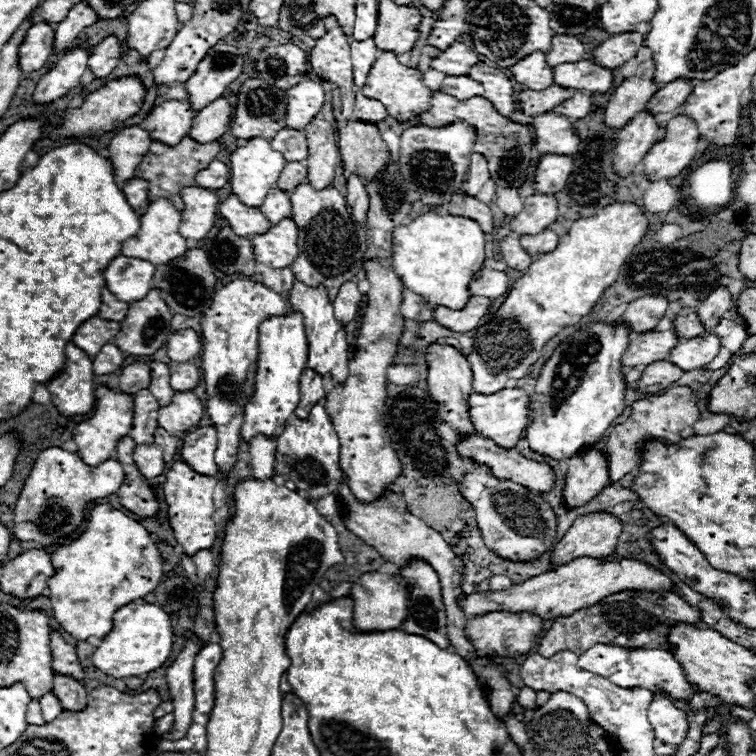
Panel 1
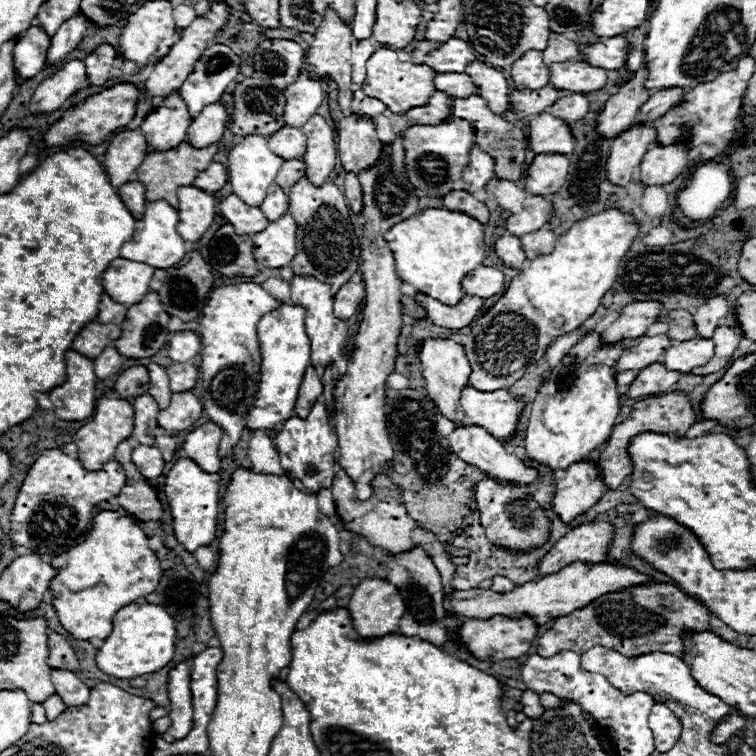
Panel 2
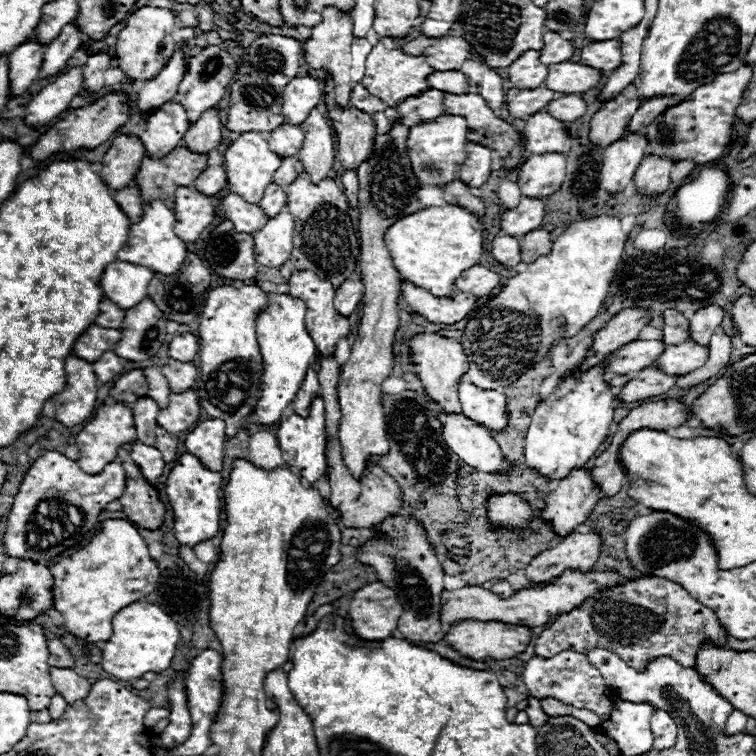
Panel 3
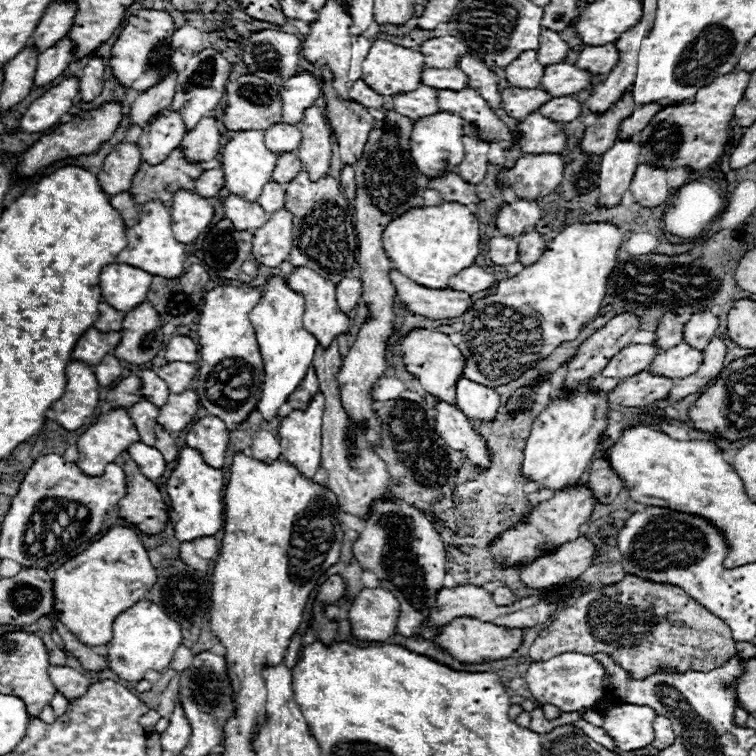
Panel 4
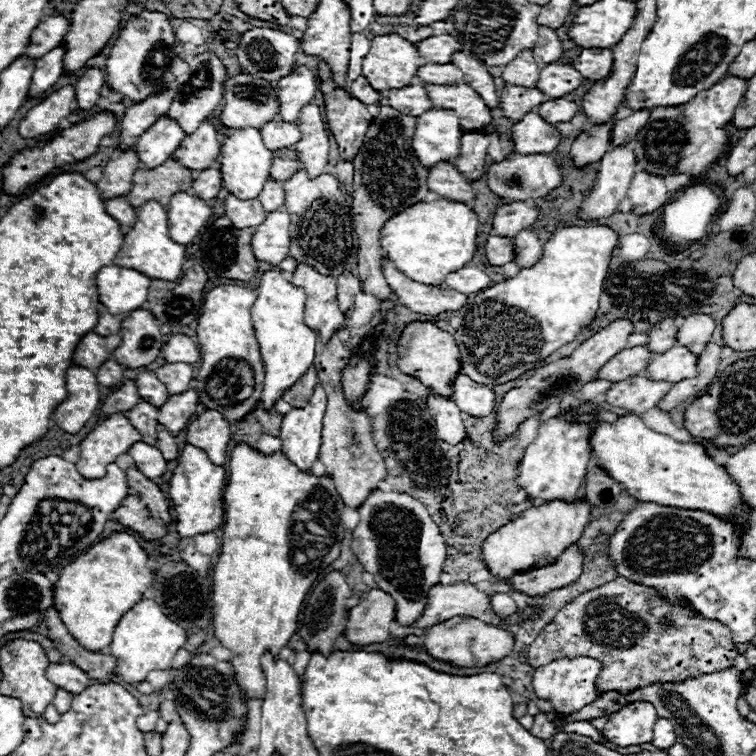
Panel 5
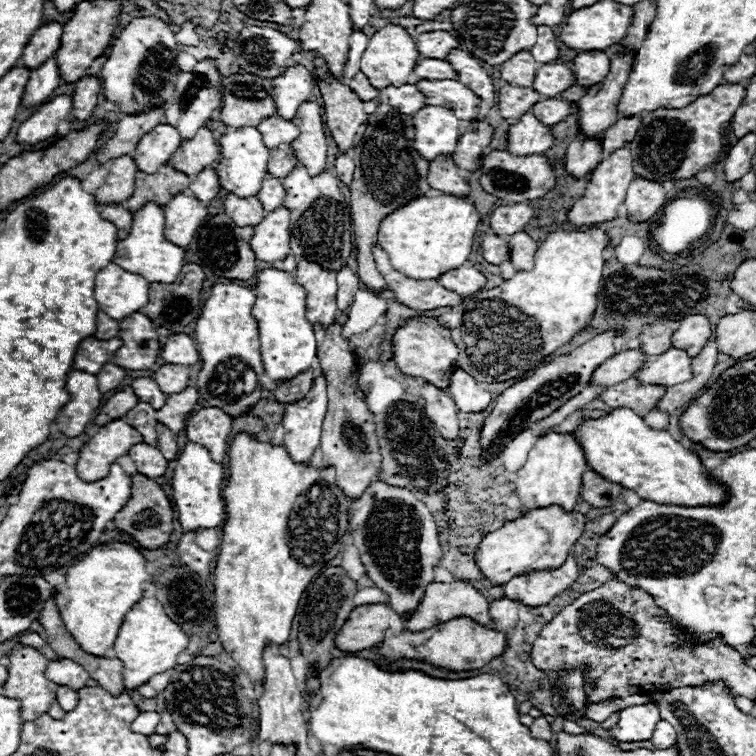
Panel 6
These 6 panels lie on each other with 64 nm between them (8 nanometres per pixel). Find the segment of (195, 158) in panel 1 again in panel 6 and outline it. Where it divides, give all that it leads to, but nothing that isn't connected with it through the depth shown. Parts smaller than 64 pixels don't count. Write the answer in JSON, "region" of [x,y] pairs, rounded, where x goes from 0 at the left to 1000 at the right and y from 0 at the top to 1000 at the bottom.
{"region":[[[217,217],[204,230],[180,228],[177,243],[177,257],[164,267],[164,272],[175,280],[185,278],[193,267],[206,267],[212,272],[220,270],[228,259],[251,246],[251,235],[243,228],[235,228],[228,220]]]}

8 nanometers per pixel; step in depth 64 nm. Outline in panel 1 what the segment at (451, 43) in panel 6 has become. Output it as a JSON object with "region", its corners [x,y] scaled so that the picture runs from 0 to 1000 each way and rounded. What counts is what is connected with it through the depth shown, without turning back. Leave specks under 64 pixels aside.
{"region":[[[603,56],[579,77],[571,77],[569,87],[579,95],[587,95],[590,101],[619,101],[622,90],[632,82],[632,71],[622,61],[616,61],[614,56]]]}

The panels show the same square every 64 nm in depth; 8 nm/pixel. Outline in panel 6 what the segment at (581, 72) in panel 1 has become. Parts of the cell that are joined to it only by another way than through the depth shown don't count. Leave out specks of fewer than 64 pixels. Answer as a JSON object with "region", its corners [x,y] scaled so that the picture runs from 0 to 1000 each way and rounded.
{"region":[[[725,83],[712,90],[704,116],[722,130],[735,130],[759,111],[762,111],[762,101],[749,85]]]}

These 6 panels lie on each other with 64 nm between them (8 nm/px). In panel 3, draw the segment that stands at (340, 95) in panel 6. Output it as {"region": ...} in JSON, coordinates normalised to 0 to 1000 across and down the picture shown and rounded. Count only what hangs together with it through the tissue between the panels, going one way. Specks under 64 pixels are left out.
{"region":[[[431,101],[431,138],[434,153],[439,159],[439,169],[447,183],[447,209],[458,225],[471,225],[481,212],[495,204],[495,183],[497,169],[489,151],[476,148],[471,143],[450,146],[442,135],[442,106]]]}

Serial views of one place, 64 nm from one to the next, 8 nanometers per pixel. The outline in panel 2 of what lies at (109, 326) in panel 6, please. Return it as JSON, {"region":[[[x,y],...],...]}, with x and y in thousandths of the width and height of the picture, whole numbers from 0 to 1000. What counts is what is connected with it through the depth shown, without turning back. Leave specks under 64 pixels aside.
{"region":[[[138,386],[135,399],[132,399],[132,418],[127,418],[127,423],[135,426],[135,429],[146,429],[146,426],[159,429],[159,426],[164,423],[164,418],[167,418],[167,410],[169,410],[169,405],[151,399],[151,397]]]}

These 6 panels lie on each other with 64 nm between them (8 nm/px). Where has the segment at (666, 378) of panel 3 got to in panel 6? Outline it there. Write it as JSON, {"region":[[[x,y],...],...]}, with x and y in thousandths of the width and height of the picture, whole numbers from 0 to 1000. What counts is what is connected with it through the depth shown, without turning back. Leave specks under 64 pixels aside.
{"region":[[[825,503],[820,508],[804,511],[791,526],[802,532],[807,540],[833,540],[844,550],[854,550],[862,540],[868,540],[870,529],[878,524],[881,513],[868,508],[849,508],[847,503]]]}

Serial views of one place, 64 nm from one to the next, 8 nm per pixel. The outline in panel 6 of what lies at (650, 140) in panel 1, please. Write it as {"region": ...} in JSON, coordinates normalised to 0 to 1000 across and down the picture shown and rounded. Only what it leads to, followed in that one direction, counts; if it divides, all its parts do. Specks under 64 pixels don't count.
{"region":[[[817,196],[810,204],[804,204],[786,225],[783,225],[783,238],[778,241],[778,249],[767,265],[754,275],[751,291],[762,299],[786,299],[802,291],[812,291],[817,283],[817,272],[828,262],[831,243],[839,238],[839,225],[836,225],[836,204],[828,196]]]}

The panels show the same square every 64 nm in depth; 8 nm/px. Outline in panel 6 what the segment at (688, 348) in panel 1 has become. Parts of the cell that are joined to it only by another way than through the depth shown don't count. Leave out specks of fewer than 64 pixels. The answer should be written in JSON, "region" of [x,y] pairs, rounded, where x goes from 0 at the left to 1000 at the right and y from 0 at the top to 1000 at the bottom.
{"region":[[[886,460],[873,471],[860,471],[852,487],[841,495],[841,500],[852,508],[876,511],[892,511],[913,503],[915,497],[915,474],[899,460]]]}

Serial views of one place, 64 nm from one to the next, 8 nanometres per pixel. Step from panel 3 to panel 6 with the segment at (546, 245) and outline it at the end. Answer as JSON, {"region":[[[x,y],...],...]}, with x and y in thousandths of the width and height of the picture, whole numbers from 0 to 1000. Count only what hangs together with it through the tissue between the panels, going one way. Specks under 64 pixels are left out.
{"region":[[[683,307],[683,312],[675,312],[675,347],[683,357],[701,357],[706,352],[709,331],[712,320],[706,320],[696,307]]]}

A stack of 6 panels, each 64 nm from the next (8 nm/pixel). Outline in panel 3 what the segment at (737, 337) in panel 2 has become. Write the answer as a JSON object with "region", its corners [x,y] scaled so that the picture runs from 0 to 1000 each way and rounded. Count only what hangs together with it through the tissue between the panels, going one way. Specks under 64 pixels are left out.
{"region":[[[950,437],[947,442],[942,442],[942,450],[939,450],[939,471],[937,471],[934,481],[929,487],[921,487],[910,497],[899,497],[894,508],[905,513],[905,511],[921,511],[921,508],[937,503],[939,497],[950,495],[963,481],[966,466],[968,466],[968,447],[963,442],[958,442],[955,437]]]}

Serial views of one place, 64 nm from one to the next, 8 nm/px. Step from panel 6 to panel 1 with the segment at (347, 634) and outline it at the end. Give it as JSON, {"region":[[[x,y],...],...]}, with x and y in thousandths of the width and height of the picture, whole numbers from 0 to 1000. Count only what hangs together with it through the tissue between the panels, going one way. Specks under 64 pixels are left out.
{"region":[[[484,757],[471,767],[463,788],[468,791],[468,823],[481,836],[508,833],[508,831],[529,831],[532,823],[540,817],[542,783],[529,759]]]}

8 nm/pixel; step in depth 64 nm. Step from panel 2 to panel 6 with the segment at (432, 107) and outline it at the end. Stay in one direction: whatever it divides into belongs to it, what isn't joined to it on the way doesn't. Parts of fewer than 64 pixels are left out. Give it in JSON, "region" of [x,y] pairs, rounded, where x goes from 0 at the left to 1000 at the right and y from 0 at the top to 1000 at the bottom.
{"region":[[[534,111],[529,116],[513,114],[511,127],[513,127],[513,138],[519,138],[519,143],[534,151],[550,151],[553,146],[566,140],[561,124],[548,111]]]}

